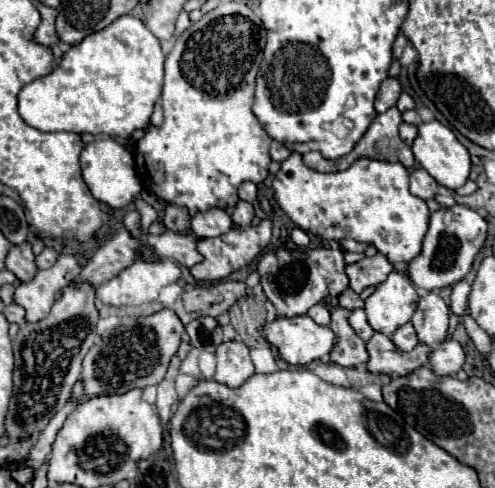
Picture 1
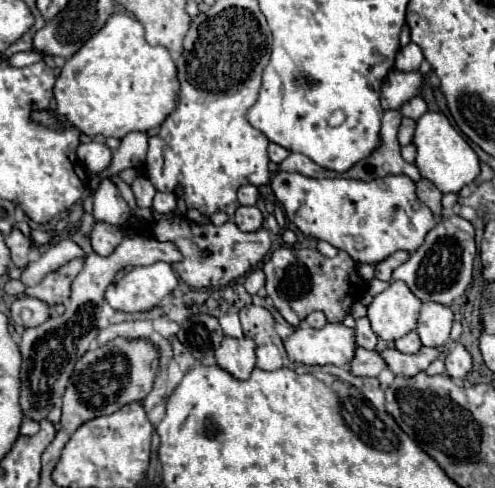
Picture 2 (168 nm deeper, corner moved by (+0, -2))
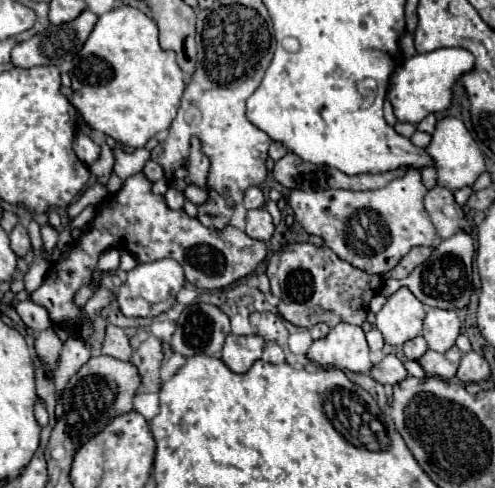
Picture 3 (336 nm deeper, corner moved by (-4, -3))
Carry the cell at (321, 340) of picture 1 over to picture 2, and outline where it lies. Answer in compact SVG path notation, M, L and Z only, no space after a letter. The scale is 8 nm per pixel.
M328 323L322 329L300 325L284 339L290 361L304 365L348 365L354 359L354 329L342 323Z

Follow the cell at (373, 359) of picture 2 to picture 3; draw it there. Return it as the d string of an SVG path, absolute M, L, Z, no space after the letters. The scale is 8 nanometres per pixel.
M394 354L384 356L384 360L374 364L372 370L370 370L370 376L380 384L396 384L396 382L404 380L406 374L408 372L406 372L404 364Z

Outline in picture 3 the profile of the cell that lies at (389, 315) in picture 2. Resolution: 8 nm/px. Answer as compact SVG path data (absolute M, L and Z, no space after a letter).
M400 288L388 296L386 304L376 314L376 328L388 344L402 346L422 332L424 310L424 304L408 288Z

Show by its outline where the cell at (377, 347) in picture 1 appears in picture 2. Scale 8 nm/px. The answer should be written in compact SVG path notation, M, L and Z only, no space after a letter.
M422 347L418 353L412 355L404 355L396 349L386 349L382 353L388 369L394 375L404 375L404 377L414 377L420 371L426 371L426 367L440 355L438 349L430 349L430 347Z

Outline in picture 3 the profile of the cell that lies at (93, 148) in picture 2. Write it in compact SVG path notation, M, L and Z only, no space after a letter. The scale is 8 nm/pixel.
M78 134L78 138L74 140L74 152L76 152L76 156L78 156L86 166L90 166L92 162L98 160L98 156L100 156L100 146L92 144L92 140L90 140L88 136Z

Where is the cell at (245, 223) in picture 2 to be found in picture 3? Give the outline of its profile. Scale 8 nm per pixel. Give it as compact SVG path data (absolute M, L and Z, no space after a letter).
M266 208L248 210L248 214L246 214L246 234L250 238L270 240L272 232L274 232L274 224L272 224L272 218L270 218Z

